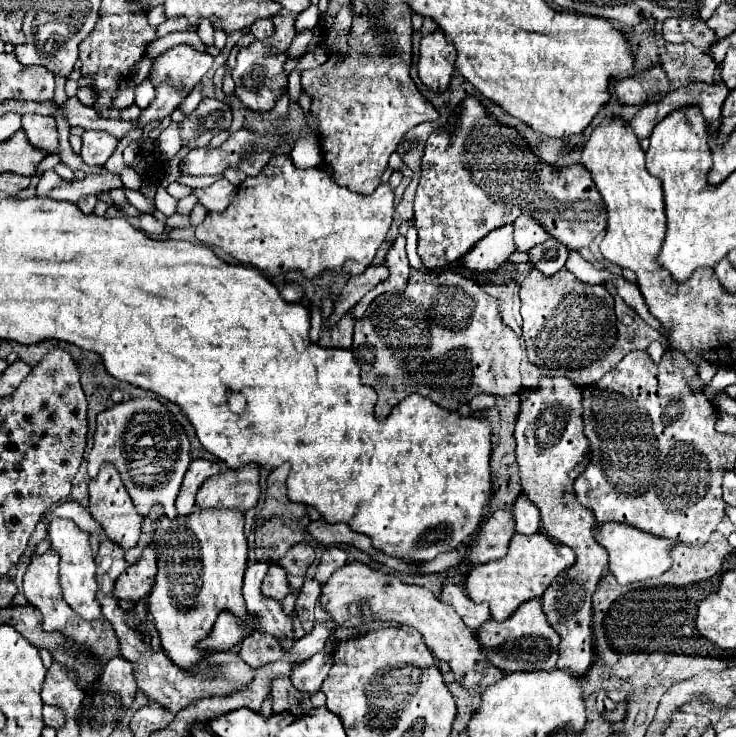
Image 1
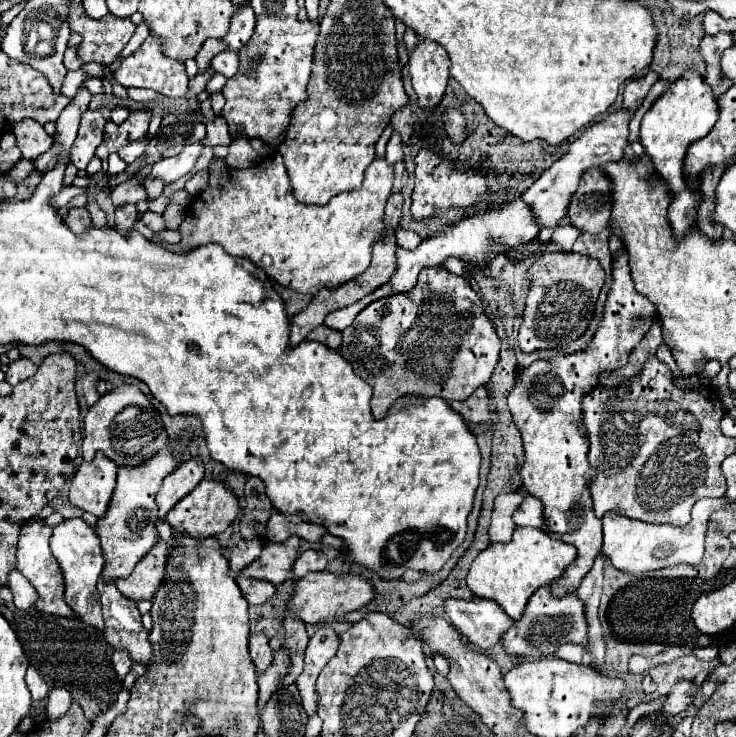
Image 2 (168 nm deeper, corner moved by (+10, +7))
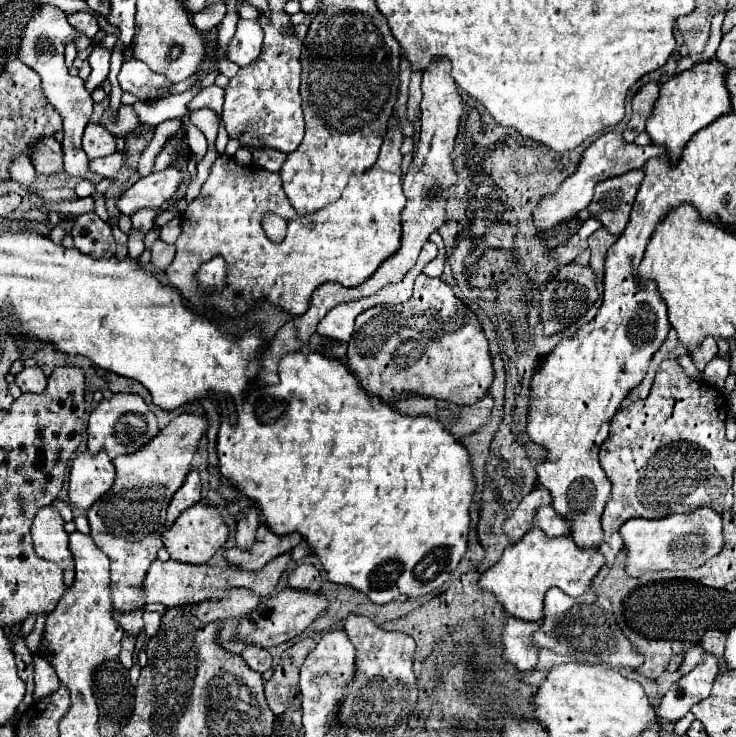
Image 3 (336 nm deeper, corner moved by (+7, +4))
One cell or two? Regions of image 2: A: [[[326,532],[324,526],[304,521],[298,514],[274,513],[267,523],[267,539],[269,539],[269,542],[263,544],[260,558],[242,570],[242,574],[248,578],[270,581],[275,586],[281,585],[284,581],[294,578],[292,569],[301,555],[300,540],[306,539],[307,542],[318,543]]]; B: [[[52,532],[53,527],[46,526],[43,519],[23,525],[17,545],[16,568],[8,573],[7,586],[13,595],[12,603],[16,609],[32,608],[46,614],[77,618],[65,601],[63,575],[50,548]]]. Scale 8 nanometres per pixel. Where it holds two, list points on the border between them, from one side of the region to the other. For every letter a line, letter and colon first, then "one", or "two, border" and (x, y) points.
A: two, border (301, 538), (291, 535), (279, 542), (269, 541)
B: two, border (16, 567), (37, 594), (33, 608)

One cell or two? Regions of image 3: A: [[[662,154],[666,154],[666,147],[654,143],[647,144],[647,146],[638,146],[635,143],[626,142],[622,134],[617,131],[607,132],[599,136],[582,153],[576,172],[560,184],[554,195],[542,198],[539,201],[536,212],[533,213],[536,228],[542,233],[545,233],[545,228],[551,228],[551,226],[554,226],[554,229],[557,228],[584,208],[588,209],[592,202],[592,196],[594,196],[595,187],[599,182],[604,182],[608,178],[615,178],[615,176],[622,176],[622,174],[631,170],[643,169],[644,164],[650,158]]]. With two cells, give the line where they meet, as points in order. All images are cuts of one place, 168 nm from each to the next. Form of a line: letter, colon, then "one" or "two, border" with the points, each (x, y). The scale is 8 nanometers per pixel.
A: one

